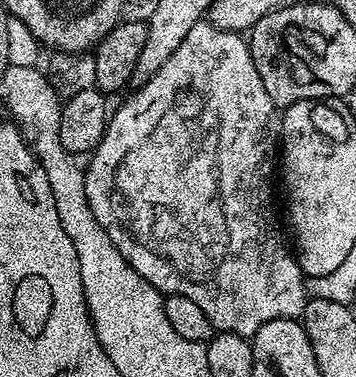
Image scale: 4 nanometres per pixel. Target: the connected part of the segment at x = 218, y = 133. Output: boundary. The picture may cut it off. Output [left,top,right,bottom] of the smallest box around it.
[132,19,308,339]

